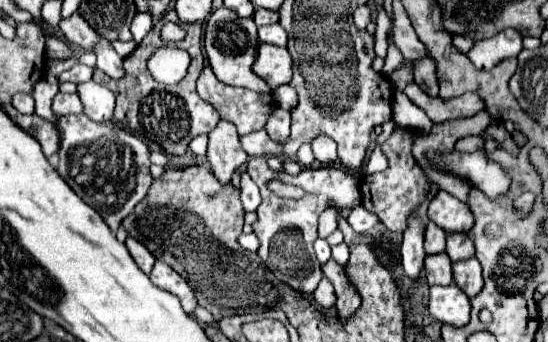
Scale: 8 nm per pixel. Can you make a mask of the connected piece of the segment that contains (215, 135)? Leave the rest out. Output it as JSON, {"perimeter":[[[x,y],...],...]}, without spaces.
{"perimeter":[[[220,120],[218,126],[208,134],[206,156],[214,176],[222,184],[228,184],[234,170],[238,170],[248,160],[248,154],[240,146],[236,128],[224,120]]]}

